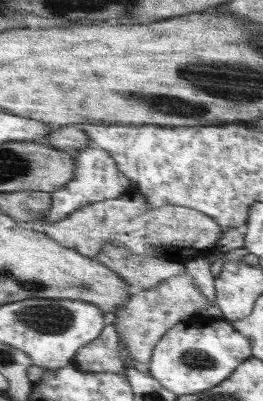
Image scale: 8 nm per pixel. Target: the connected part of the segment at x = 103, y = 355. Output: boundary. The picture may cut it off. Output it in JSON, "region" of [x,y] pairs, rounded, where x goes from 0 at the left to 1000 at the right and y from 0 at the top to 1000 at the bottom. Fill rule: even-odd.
{"region":[[[437,776],[407,781],[407,805],[392,815],[388,833],[293,878],[278,913],[300,925],[460,930],[471,923],[471,898],[449,873],[456,838],[430,815],[430,803],[445,793],[441,781]]]}

